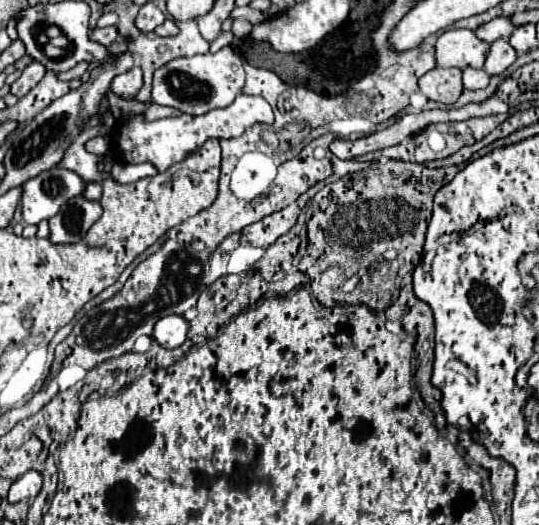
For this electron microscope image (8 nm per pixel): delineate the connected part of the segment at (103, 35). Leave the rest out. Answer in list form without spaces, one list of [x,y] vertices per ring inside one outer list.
[[[96,27],[96,29],[90,31],[90,39],[98,41],[102,45],[112,45],[116,41],[116,37],[118,37],[118,29],[116,27],[104,27],[104,29]]]

